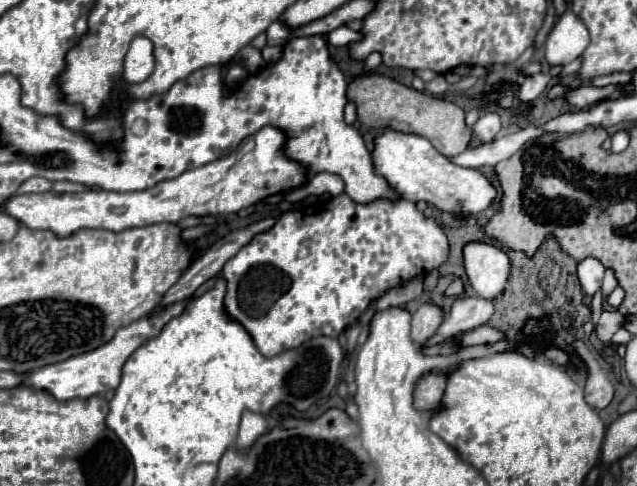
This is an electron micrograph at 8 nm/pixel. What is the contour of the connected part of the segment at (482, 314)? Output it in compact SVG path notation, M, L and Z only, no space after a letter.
M456 297L446 321L438 327L438 331L422 347L432 347L438 343L444 343L446 339L454 339L466 331L472 331L472 329L484 325L494 313L494 303L496 303L494 299Z

